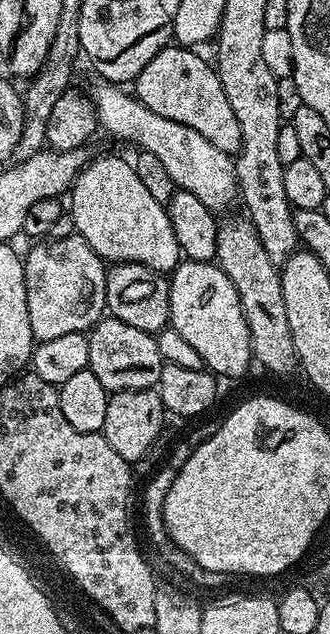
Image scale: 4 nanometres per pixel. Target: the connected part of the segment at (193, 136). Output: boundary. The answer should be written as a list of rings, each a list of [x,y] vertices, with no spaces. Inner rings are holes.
[[[96,82],[93,86],[90,99],[96,108],[99,127],[112,136],[129,136],[143,151],[158,154],[177,189],[194,194],[194,198],[199,198],[213,212],[220,214],[223,208],[235,205],[238,200],[235,159],[206,142],[198,130],[190,130],[190,126],[182,126],[182,122],[170,122],[170,118],[154,114],[135,95],[128,93],[127,96],[124,91],[123,87],[107,82]]]

